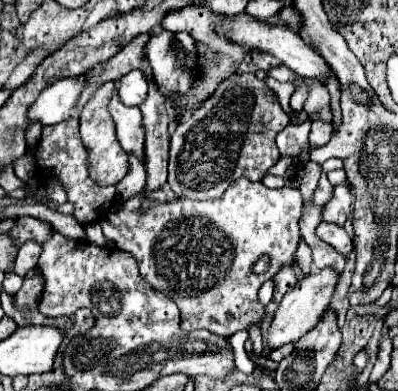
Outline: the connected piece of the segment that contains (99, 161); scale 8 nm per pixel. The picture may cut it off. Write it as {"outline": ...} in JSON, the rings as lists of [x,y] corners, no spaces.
{"outline":[[[114,81],[105,82],[99,90],[97,90],[84,106],[82,116],[80,116],[80,136],[82,142],[88,148],[88,170],[90,176],[100,184],[100,186],[108,186],[108,184],[118,184],[124,174],[128,172],[128,154],[122,152],[122,146],[116,140],[116,128],[114,128],[114,120],[108,112],[107,100],[112,97]]]}

